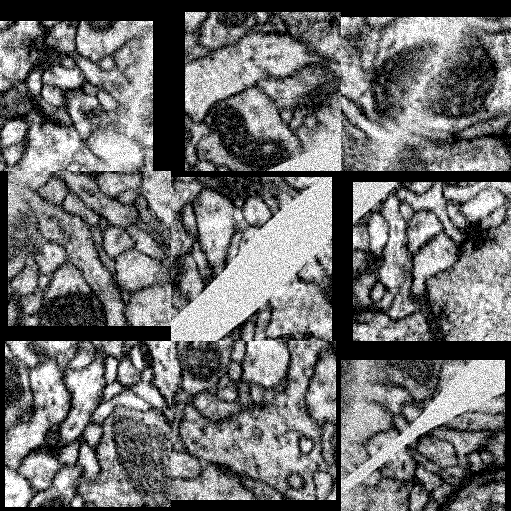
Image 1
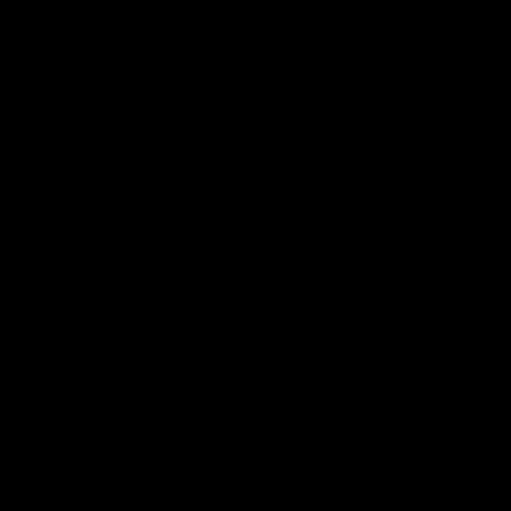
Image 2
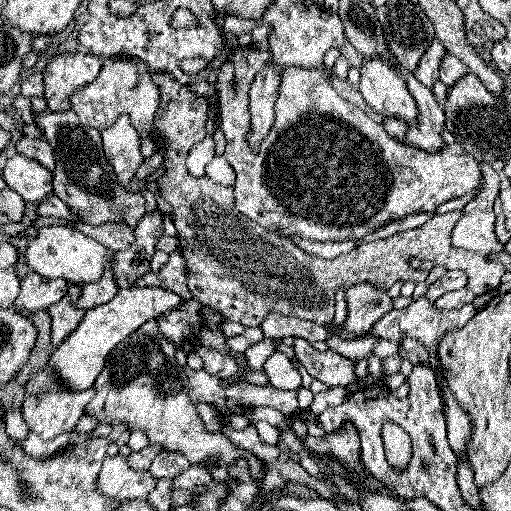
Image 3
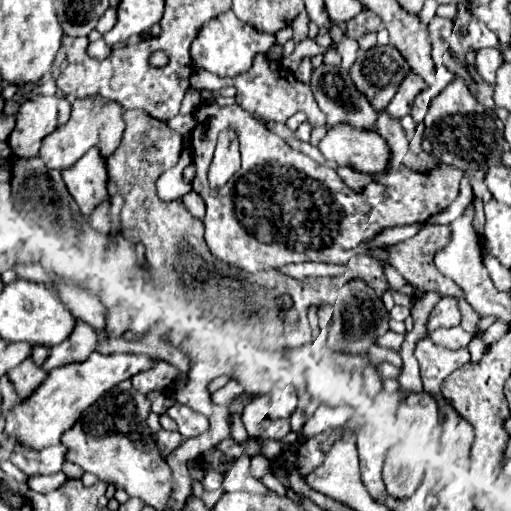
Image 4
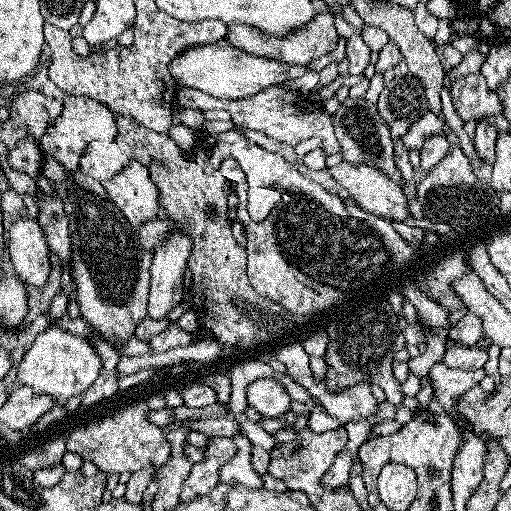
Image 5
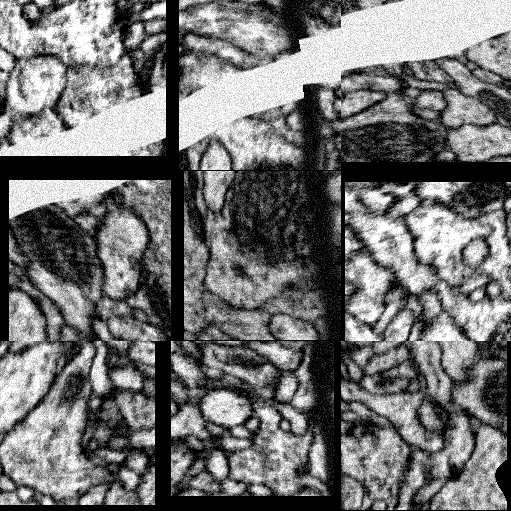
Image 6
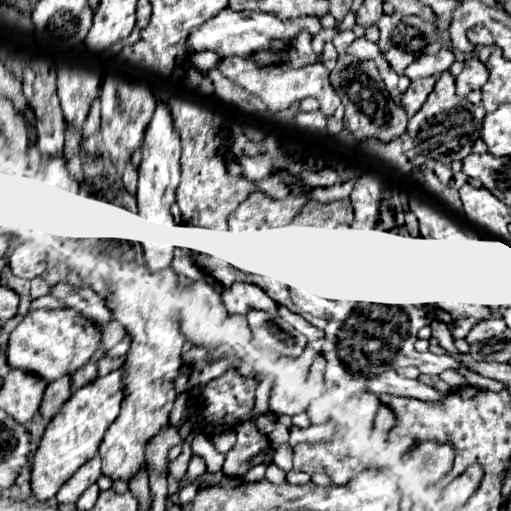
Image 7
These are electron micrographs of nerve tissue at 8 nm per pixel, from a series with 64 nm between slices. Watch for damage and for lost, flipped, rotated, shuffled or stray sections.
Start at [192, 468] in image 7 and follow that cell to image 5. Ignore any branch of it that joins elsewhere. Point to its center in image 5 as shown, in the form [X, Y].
[140, 481]

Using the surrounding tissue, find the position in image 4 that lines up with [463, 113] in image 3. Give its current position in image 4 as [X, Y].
[445, 121]

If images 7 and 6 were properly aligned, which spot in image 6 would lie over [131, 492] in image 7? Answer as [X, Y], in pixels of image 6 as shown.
[33, 496]

